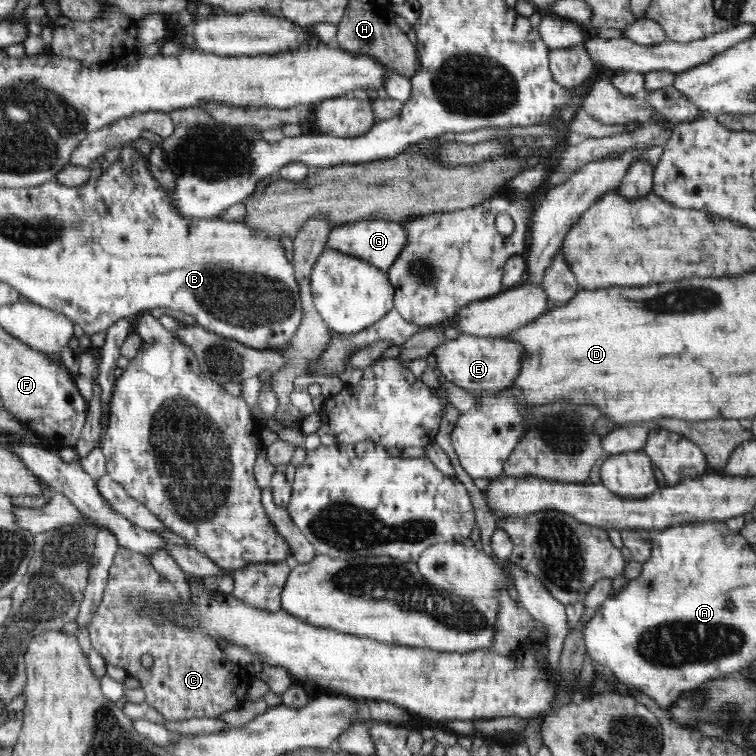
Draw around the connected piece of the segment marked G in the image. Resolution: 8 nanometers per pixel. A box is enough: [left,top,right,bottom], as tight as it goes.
[324,219,406,273]

